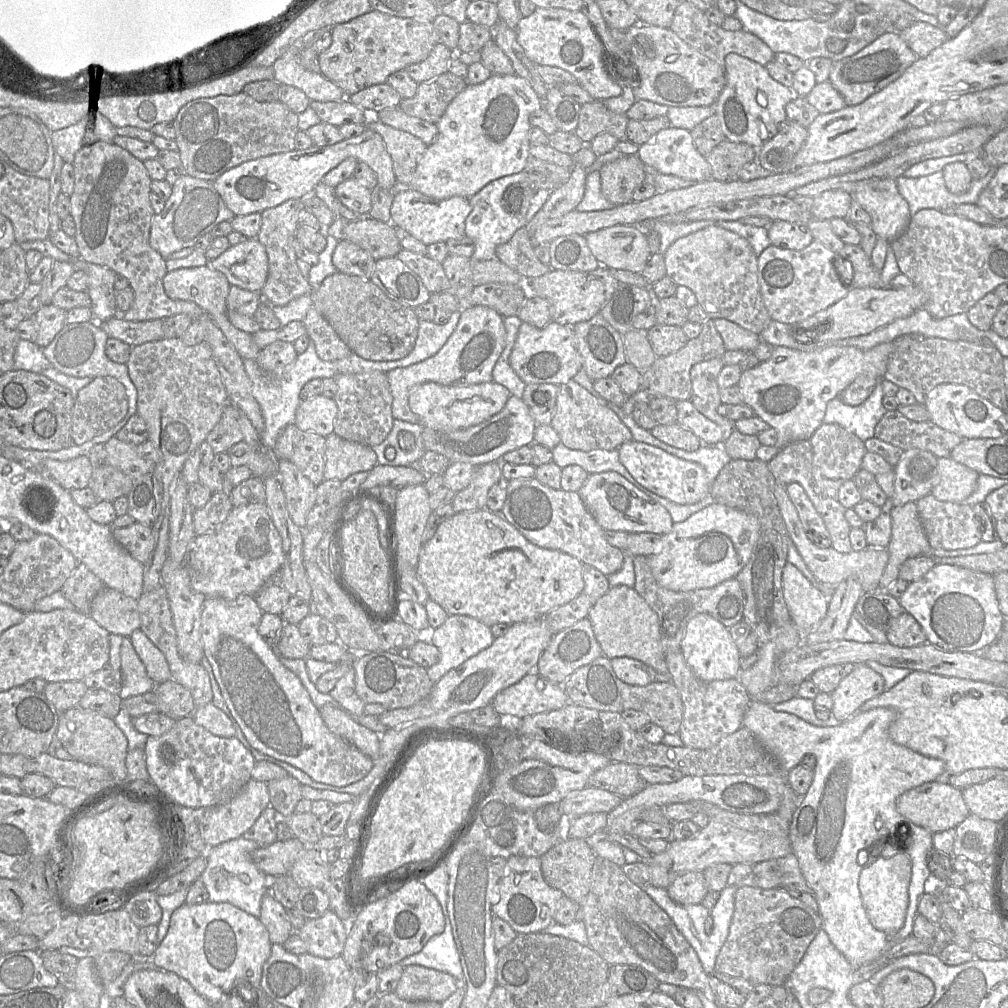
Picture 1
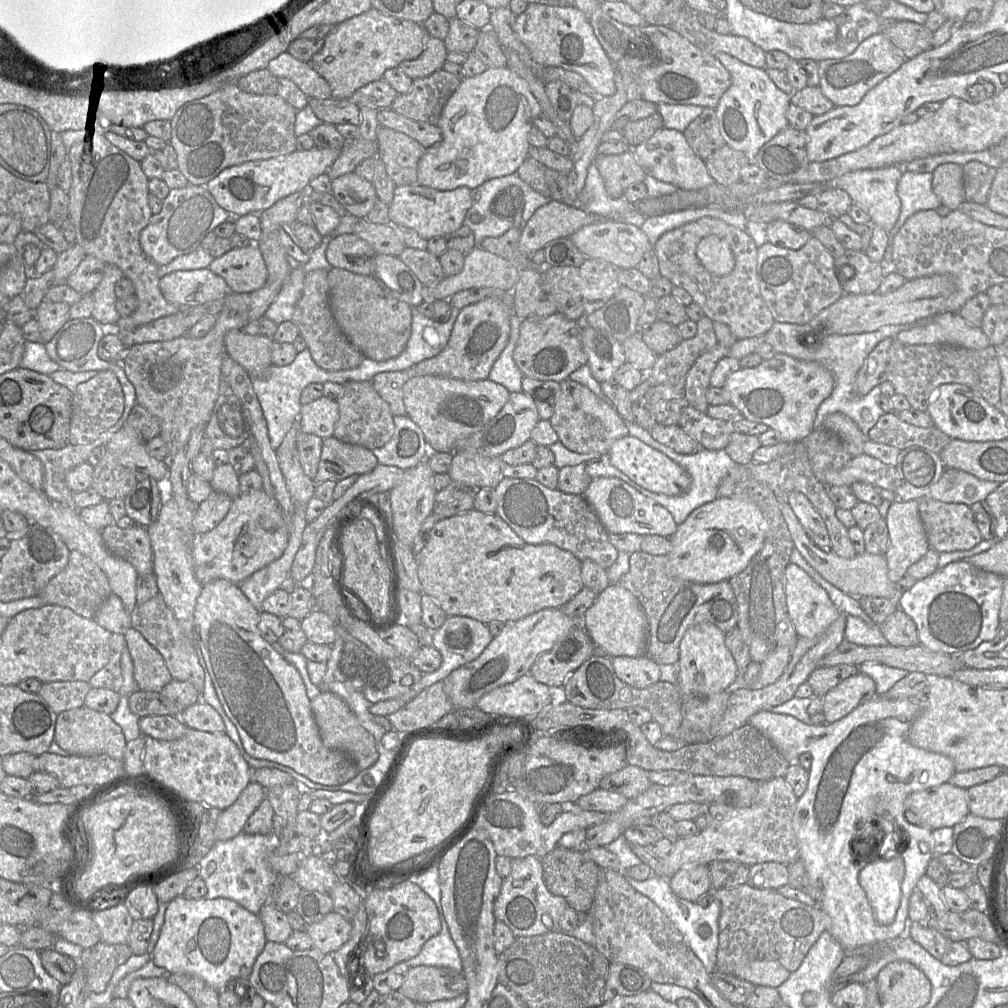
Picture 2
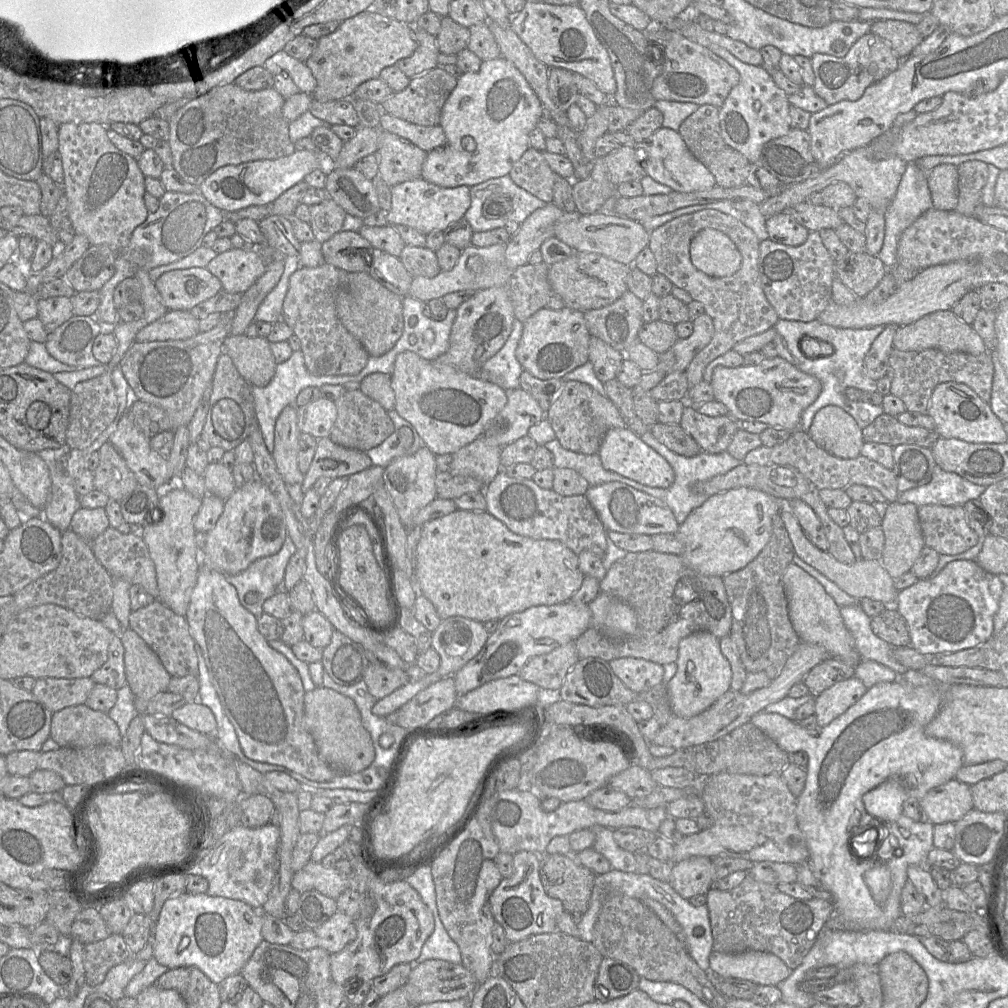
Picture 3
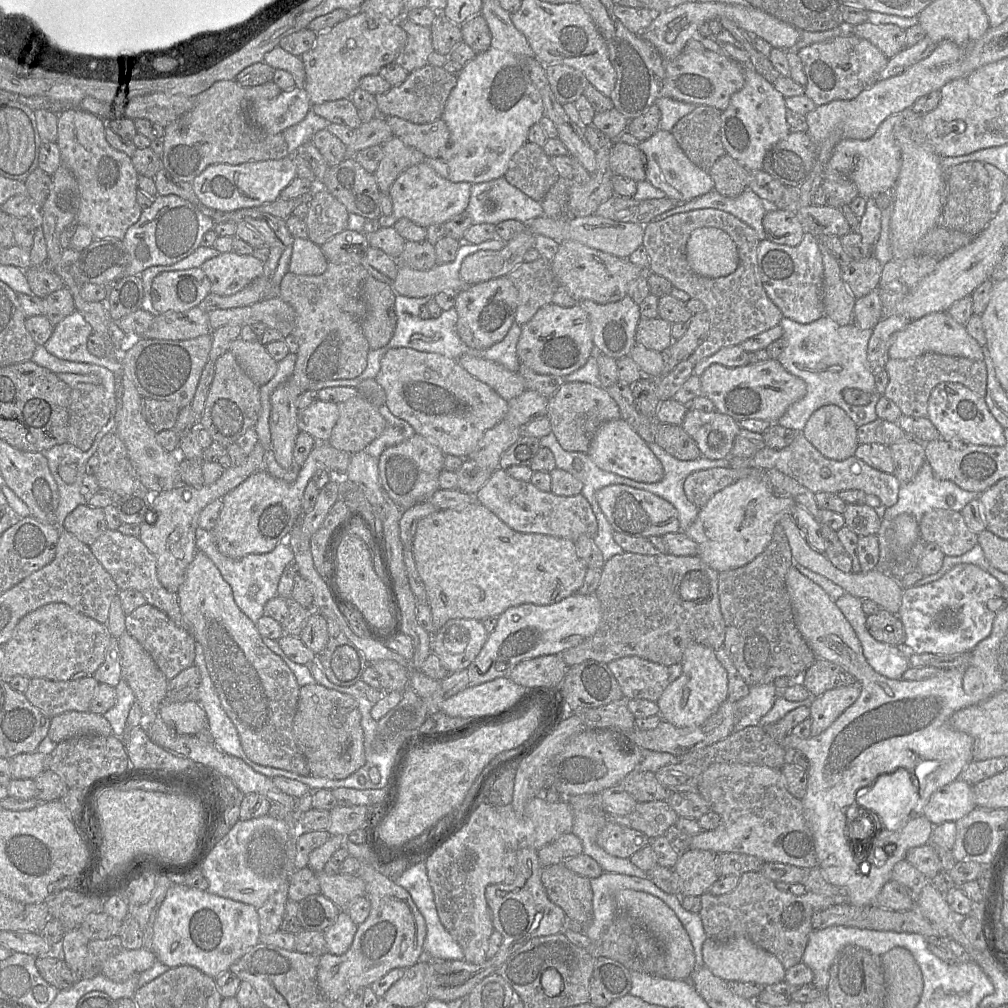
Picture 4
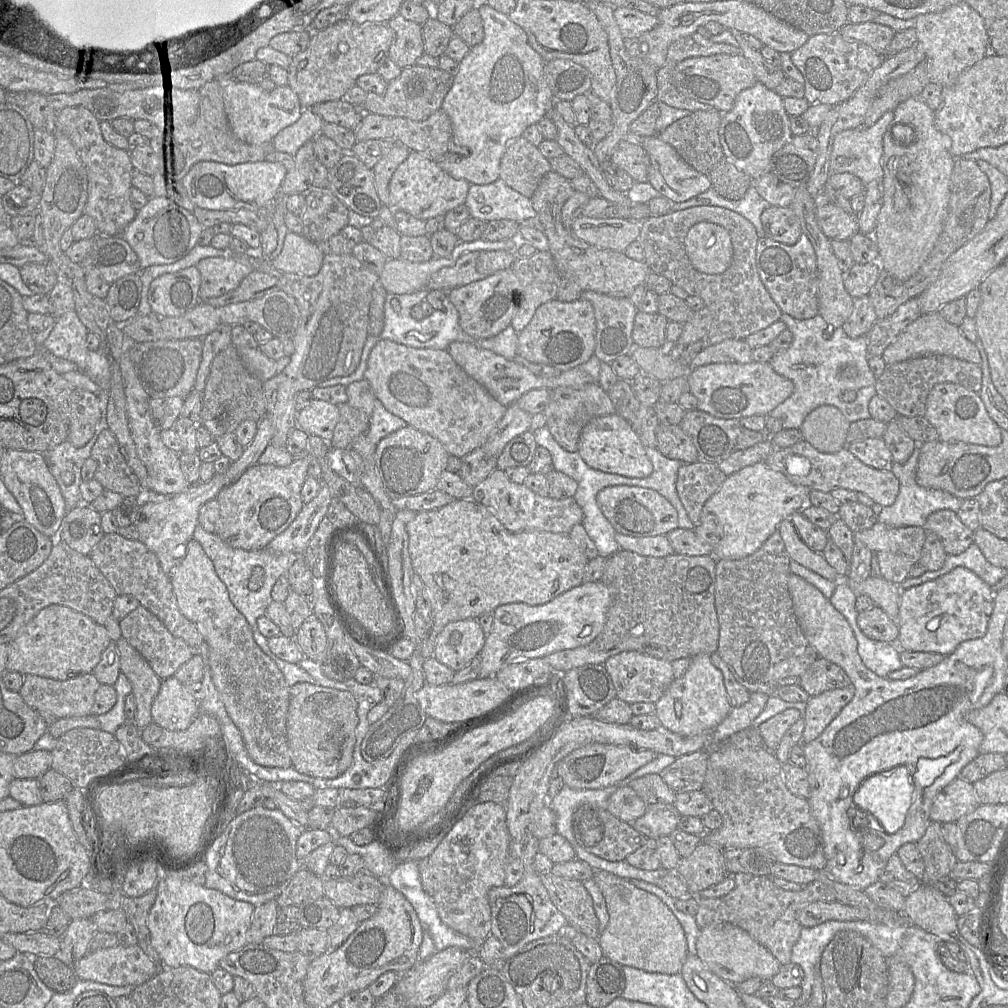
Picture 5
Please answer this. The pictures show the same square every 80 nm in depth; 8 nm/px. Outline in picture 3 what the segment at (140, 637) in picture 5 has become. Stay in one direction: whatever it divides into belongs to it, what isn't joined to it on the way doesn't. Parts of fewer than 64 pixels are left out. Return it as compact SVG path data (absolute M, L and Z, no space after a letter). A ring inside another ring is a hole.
M160 600L136 611L129 616L129 628L135 631L157 654L171 677L195 675L198 677L198 658L195 652L195 640L190 634L189 625L184 616L175 614Z

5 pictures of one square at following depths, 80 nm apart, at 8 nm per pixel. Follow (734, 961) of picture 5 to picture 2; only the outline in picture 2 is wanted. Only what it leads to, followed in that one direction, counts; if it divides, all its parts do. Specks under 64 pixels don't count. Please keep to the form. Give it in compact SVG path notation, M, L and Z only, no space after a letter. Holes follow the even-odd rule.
M755 960L734 971L737 978L751 982L755 986L778 988L791 972L775 960Z

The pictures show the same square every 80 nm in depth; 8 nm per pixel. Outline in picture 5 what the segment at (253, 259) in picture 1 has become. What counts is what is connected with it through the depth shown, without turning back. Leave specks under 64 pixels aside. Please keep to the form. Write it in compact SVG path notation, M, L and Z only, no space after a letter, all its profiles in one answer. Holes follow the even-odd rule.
M231 256L204 258L196 267L201 275L200 301L231 292L255 270L249 261L239 261Z

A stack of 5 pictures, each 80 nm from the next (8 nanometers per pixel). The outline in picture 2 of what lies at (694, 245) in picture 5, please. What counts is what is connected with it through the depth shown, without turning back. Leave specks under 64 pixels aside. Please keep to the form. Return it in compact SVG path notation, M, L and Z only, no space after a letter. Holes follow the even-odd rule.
M714 235L699 242L696 255L701 264L717 276L727 275L735 267L735 257L728 242Z

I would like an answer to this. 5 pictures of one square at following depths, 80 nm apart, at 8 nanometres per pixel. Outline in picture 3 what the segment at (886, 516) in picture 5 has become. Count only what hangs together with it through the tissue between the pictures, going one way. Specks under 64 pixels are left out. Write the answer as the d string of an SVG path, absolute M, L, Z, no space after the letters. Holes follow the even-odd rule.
M936 464L928 484L899 493L896 501L913 503L917 507L928 504L963 506L969 500L980 498L986 487L946 472Z

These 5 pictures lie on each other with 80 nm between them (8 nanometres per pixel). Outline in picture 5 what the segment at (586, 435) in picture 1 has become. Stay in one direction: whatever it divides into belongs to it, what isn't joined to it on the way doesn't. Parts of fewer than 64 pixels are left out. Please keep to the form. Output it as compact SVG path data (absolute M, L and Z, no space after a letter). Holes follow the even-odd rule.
M592 382L582 388L559 387L554 389L543 413L546 418L546 426L556 442L565 450L576 452L584 426L595 417L615 412L608 392L604 391L597 382Z

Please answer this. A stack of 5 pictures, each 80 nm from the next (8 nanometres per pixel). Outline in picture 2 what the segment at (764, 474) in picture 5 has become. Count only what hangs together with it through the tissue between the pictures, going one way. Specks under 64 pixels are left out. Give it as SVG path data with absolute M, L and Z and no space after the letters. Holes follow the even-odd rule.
M718 497L693 510L669 537L672 550L668 554L667 574L697 584L728 581L748 566L750 560L761 550L766 535L767 522L754 501L749 498Z

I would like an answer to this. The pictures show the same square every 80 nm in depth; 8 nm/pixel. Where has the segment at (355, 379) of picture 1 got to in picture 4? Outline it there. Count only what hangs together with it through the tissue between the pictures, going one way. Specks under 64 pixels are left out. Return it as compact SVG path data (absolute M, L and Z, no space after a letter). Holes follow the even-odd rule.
M361 394L336 404L339 418L328 441L334 448L349 453L363 451L384 431L386 420L378 406Z

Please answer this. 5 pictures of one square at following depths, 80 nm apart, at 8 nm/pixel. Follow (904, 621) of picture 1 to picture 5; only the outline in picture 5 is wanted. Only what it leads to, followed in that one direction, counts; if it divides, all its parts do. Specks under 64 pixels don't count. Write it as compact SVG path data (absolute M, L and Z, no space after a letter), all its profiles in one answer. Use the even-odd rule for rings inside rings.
M879 606L859 612L857 623L868 638L896 644L899 625Z

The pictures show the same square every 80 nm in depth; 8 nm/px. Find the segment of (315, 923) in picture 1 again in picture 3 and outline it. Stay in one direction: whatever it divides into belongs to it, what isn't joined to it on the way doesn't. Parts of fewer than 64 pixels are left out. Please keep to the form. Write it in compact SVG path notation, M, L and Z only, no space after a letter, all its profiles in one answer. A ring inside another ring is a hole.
M339 911L314 931L319 939L319 947L330 954L340 952L357 937L354 921Z

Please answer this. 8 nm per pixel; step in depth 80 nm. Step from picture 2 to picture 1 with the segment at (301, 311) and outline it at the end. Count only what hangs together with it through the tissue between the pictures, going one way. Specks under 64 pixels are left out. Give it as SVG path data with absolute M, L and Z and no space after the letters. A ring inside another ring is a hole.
M315 306L308 309L302 323L306 328L306 335L314 343L320 359L324 361L339 360L352 352Z

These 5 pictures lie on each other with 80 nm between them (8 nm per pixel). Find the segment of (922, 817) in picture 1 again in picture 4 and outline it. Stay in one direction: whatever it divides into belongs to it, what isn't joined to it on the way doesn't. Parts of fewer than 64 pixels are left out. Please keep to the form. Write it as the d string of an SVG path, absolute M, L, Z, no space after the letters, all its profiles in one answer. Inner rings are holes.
M958 778L930 796L924 814L937 826L948 821L956 822L975 807L973 786Z

